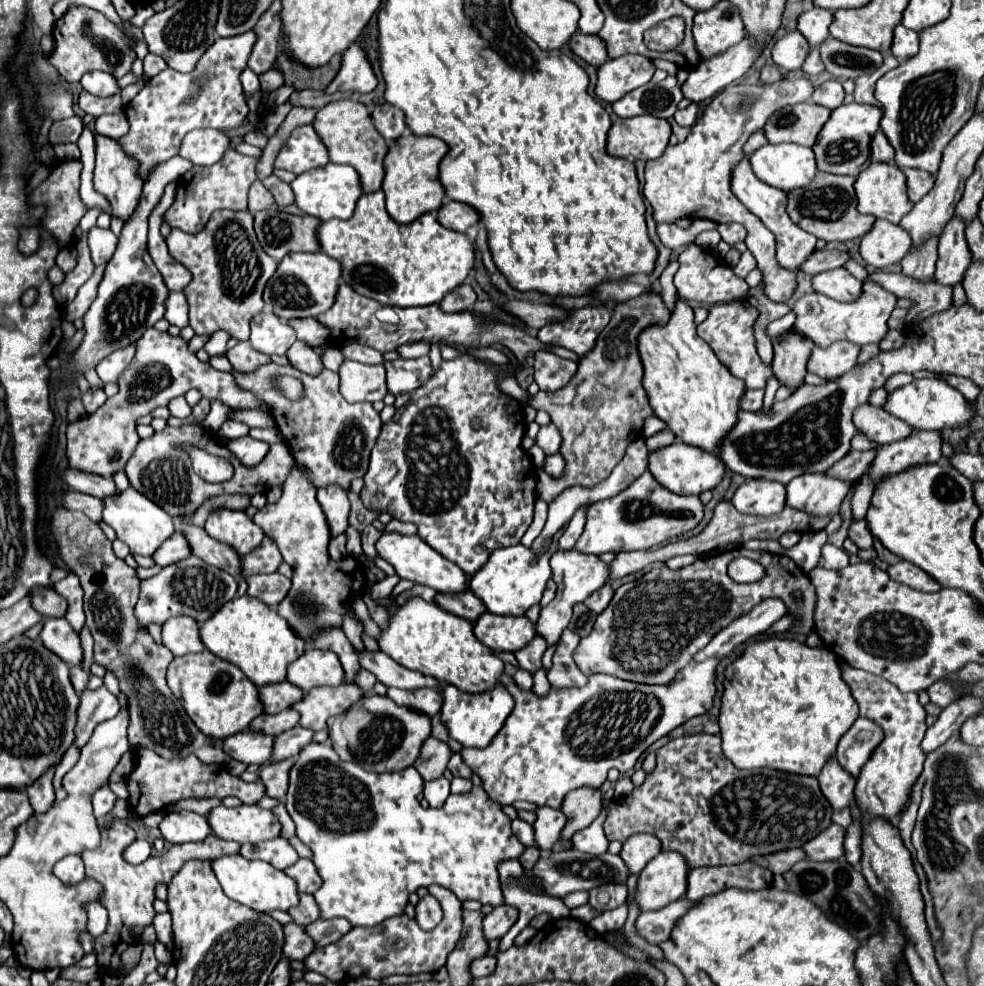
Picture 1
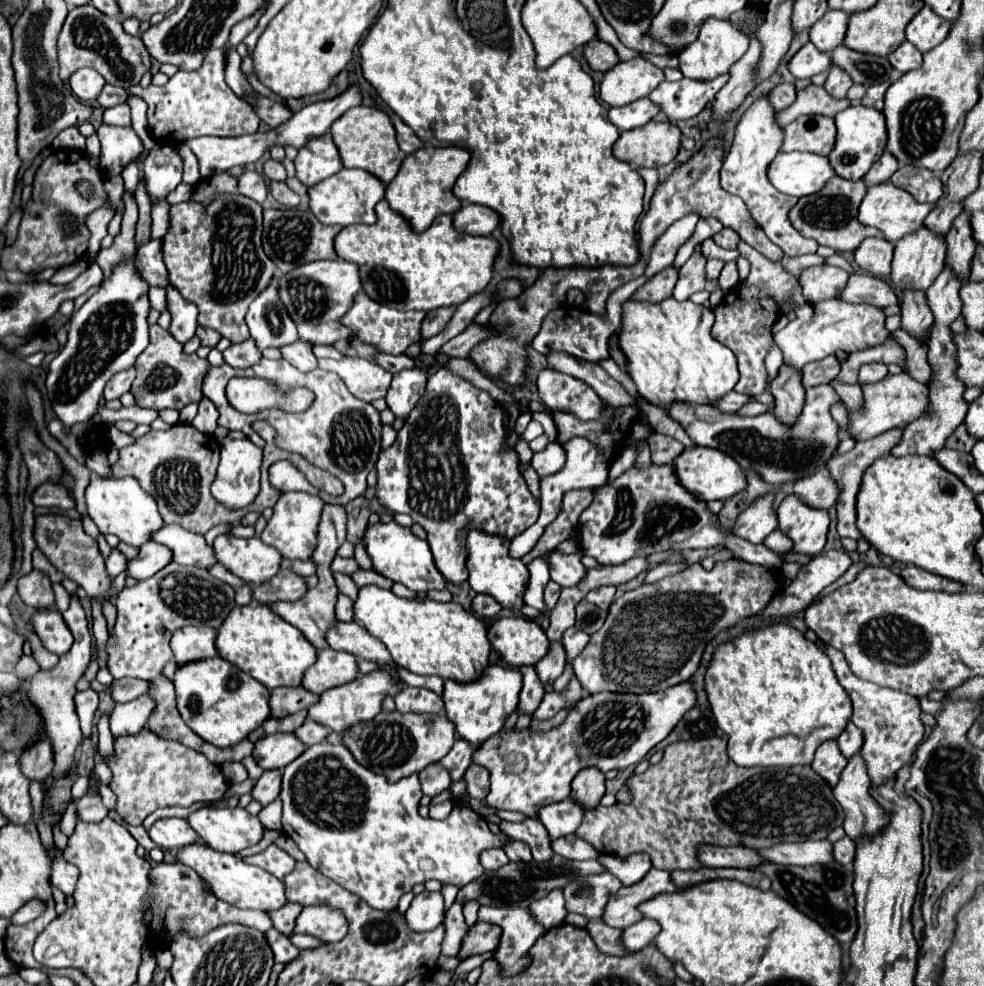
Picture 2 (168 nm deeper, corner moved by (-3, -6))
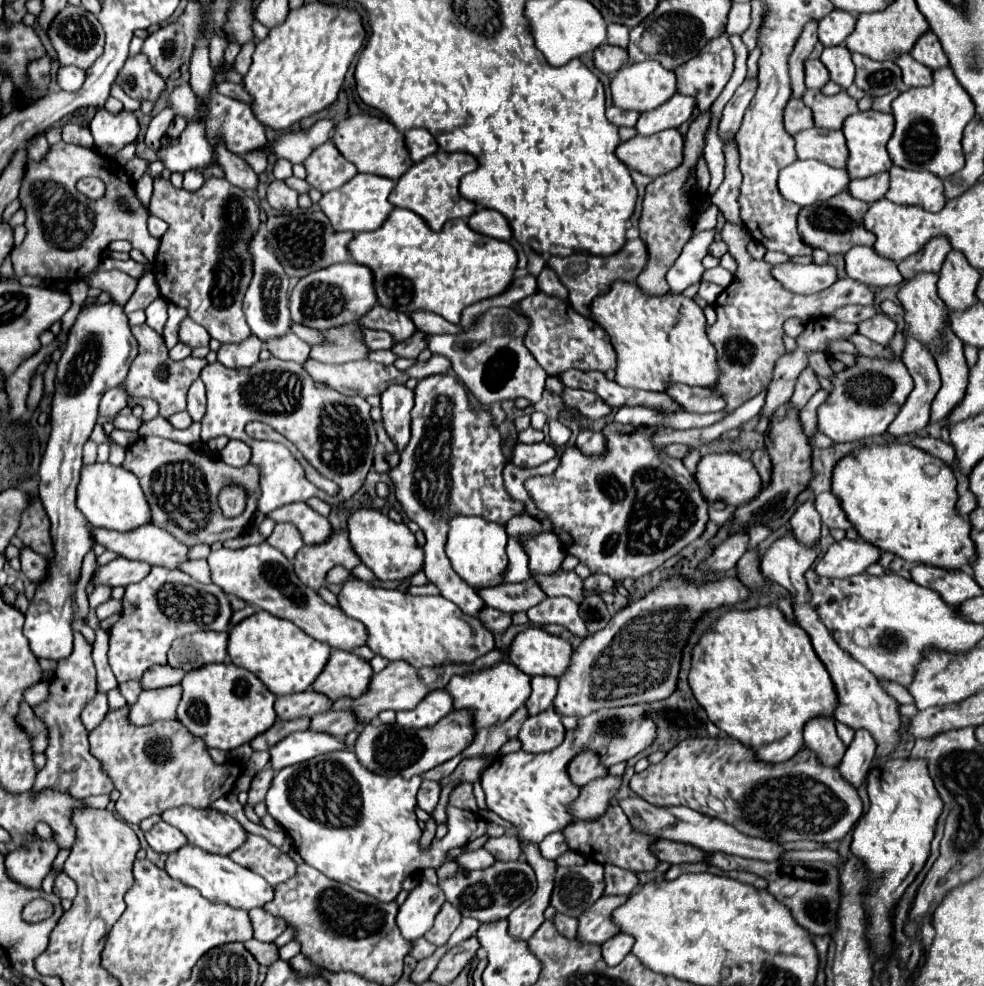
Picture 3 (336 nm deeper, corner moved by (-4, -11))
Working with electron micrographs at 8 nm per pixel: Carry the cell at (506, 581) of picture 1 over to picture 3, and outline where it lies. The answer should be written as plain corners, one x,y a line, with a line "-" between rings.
454,516
450,520
450,532
446,542
446,556
450,558
454,570
476,590
494,588
504,584
504,574
508,570
506,558
506,530
500,524
488,522
480,516

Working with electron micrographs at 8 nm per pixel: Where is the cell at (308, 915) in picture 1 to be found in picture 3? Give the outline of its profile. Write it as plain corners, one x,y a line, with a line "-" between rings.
252,908
250,920
254,926
254,938
262,942
274,942
286,930
286,924
280,920
280,916
272,916
262,908

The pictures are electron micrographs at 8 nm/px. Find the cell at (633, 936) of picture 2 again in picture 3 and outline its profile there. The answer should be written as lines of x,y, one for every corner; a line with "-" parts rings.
620,932
602,944
602,956
610,966
620,964
632,952
632,936

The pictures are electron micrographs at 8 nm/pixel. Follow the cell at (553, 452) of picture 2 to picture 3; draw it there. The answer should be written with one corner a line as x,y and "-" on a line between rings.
518,442
514,446
514,458
512,462
520,468
536,468
548,460
552,460
556,456
556,448
552,448
552,444
548,442
538,442
538,444
522,444

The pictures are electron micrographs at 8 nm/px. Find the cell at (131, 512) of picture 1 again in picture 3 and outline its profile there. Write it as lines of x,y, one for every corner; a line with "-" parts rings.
90,464
82,468
78,484
78,510
94,528
106,528
116,532
130,532
144,524
150,524
150,508
136,476
122,466

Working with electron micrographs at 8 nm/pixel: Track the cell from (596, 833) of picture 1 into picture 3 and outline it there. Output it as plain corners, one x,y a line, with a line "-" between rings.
554,832
554,834
548,834
542,842
540,842
540,852
544,858
548,860
556,860
560,854
568,852
568,844
564,840
564,834
562,832

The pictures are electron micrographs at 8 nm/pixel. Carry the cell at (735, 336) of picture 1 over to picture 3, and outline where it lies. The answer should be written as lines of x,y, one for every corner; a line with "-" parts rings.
726,222
720,230
720,236
728,244
728,252
738,262
738,270
734,274
734,282
714,302
718,320
712,326
708,326
706,334
708,334
708,340
716,346
720,372
722,372
716,392
726,400
728,404
726,410
736,410
738,406
754,398
762,388
770,384
774,362
786,352
782,342
784,320
796,316
808,322
820,316
834,314
838,308
844,308
850,304
872,306
876,298
866,284
860,284
858,280
852,280
852,278
840,278
830,288
818,294
810,294
810,296
794,294
786,290
780,282
776,282
776,278
770,274
772,264
768,264
766,260
754,260
748,254
746,246
752,238
748,230
742,228
742,224

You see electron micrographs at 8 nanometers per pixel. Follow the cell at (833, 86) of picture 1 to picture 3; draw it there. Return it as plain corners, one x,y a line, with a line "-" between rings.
846,46
824,48
820,60
828,68
830,80
842,86
844,90
854,82
854,64
850,60
850,52
846,50

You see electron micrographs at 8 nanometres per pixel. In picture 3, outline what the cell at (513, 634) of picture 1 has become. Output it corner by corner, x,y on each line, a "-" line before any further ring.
526,628
508,648
508,660
528,676
542,674
560,678
570,664
570,654
572,646
566,640
542,628

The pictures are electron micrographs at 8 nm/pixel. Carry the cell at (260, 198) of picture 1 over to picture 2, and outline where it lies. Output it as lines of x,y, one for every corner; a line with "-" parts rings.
243,171
239,175
237,189
241,195
247,195
249,199
255,199
257,203
263,203
267,197
267,183
265,177
259,175
257,171

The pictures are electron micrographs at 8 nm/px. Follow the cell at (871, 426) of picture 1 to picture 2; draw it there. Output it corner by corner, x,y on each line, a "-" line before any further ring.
833,379
831,381
831,387
837,391
837,395
841,397
841,401
845,403
845,407
851,411
855,407
861,407
863,405
863,391
861,391
861,385
849,385
849,383
843,383
839,379

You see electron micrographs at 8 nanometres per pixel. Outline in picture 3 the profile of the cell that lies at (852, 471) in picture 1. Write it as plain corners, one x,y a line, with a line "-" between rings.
806,500
804,504
800,504
794,512
794,516
790,518
792,524
792,532
796,534
796,538
804,544
812,544
820,538
820,514
816,512
812,500

